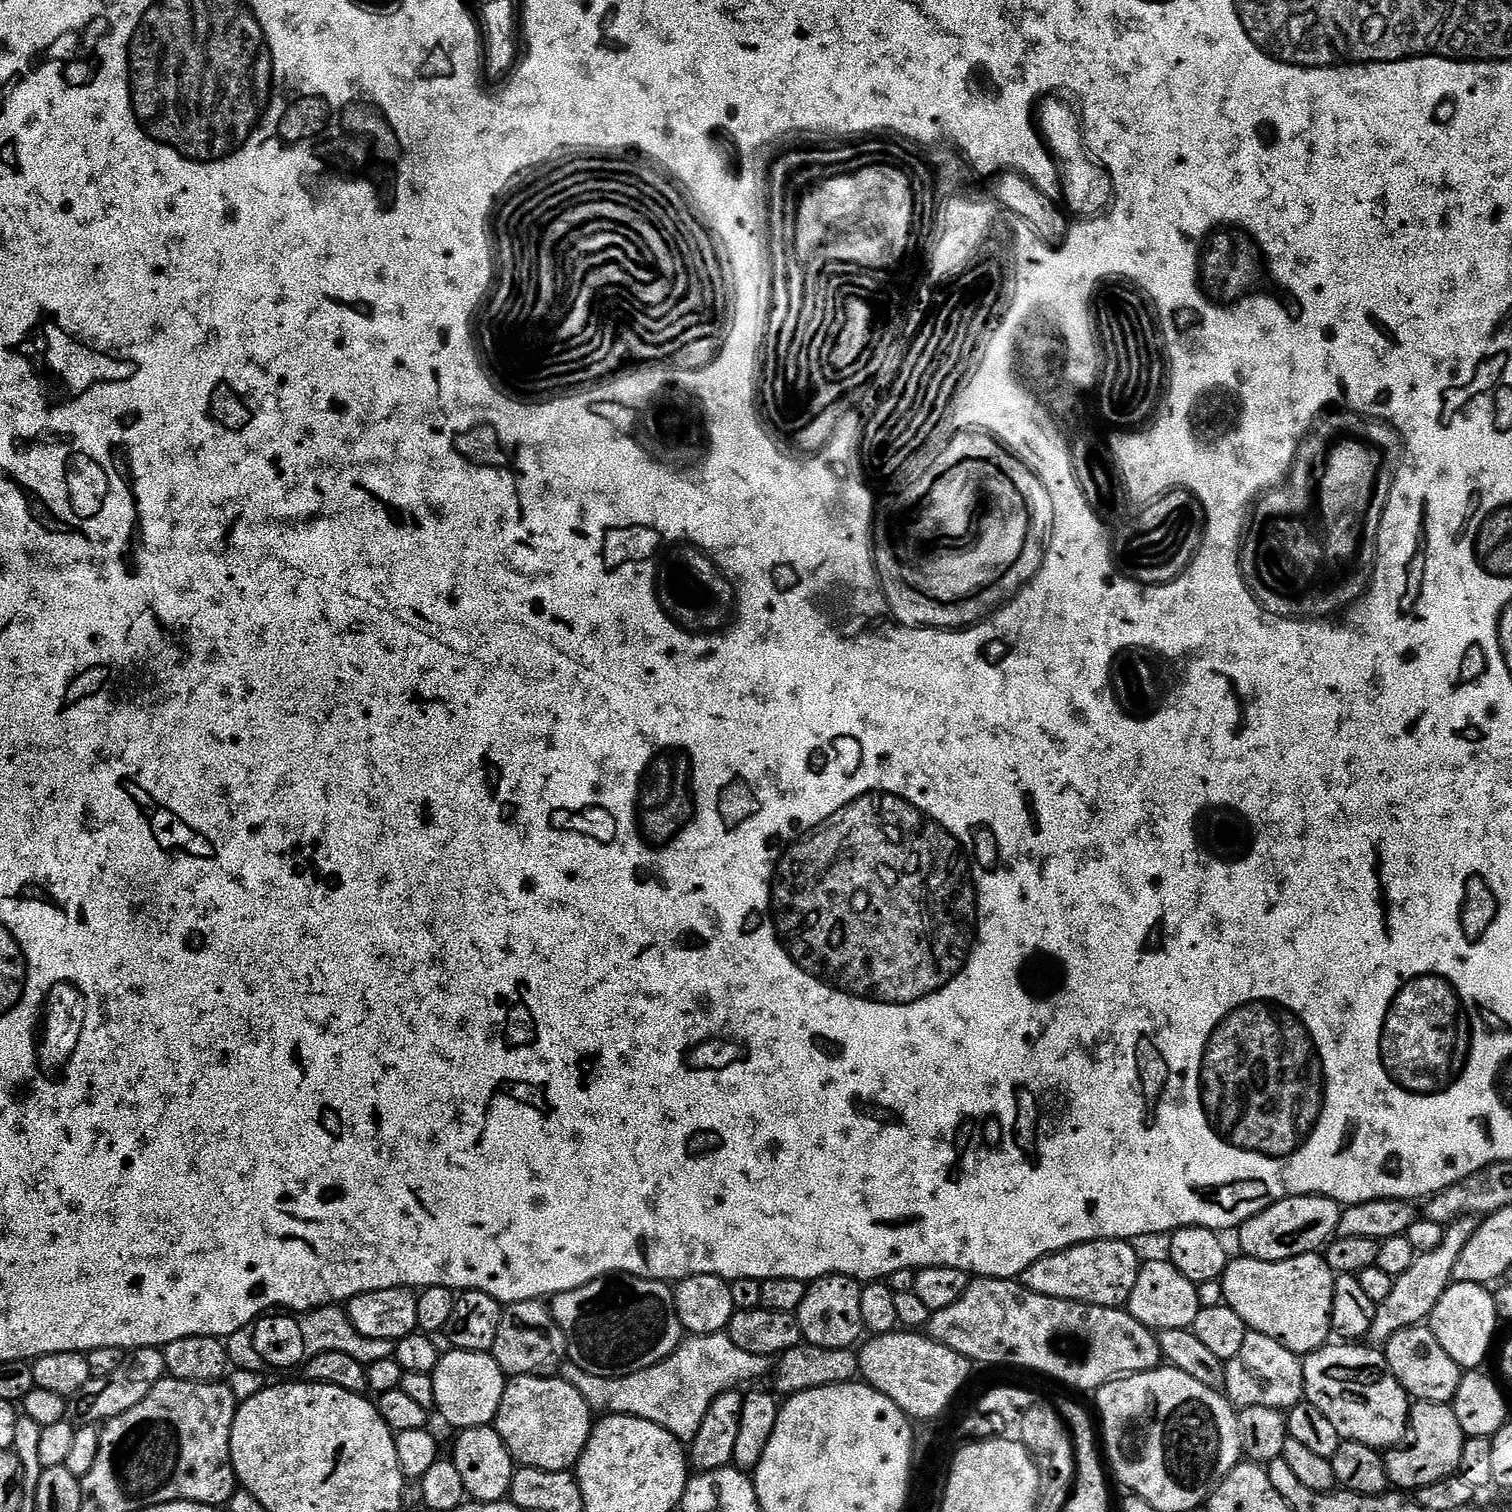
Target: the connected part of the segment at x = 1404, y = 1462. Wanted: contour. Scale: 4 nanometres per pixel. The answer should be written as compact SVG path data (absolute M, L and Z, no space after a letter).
M1417 1403L1410 1414L1410 1428L1414 1446L1400 1460L1389 1457L1385 1459L1389 1483L1398 1490L1412 1487L1415 1489L1418 1479L1421 1479L1423 1485L1429 1485L1451 1475L1459 1467L1466 1441L1457 1414L1448 1404Z

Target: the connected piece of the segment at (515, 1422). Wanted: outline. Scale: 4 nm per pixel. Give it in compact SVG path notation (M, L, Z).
M576 1402L568 1412L560 1412L560 1408L520 1408L520 1412L512 1412L508 1408L504 1416L494 1416L494 1427L507 1454L521 1469L541 1474L564 1472L580 1459L592 1434L594 1420L588 1417L588 1409L584 1402Z

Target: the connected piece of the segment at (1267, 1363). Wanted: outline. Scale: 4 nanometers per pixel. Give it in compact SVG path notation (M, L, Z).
M1248 1334L1244 1337L1242 1350L1236 1357L1227 1361L1228 1377L1224 1384L1228 1387L1228 1396L1240 1408L1284 1408L1294 1409L1302 1404L1304 1394L1304 1365L1301 1357L1281 1344L1280 1341L1259 1334Z

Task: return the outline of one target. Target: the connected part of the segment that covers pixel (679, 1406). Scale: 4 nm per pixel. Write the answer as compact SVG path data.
M728 1334L708 1336L708 1344L688 1344L688 1348L679 1348L670 1354L664 1360L664 1368L656 1367L656 1372L644 1368L644 1376L636 1376L628 1384L636 1392L631 1397L626 1394L610 1408L616 1414L648 1420L666 1429L677 1441L690 1442L698 1434L706 1410L719 1398L716 1392L720 1393L720 1388L728 1390L728 1384L736 1380L736 1372L740 1372L740 1352L728 1344Z

